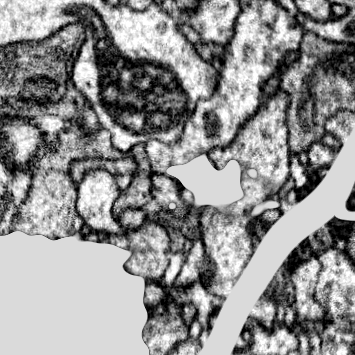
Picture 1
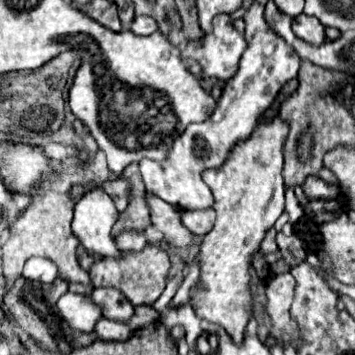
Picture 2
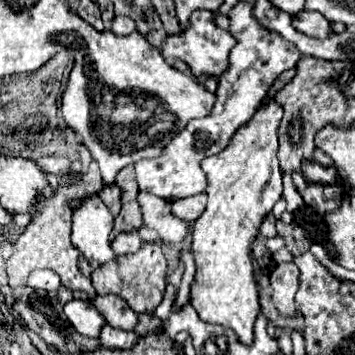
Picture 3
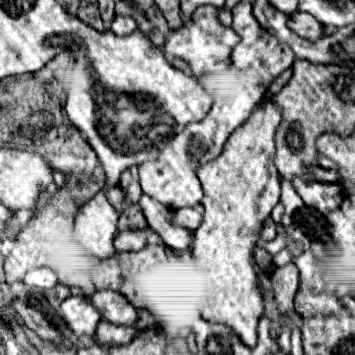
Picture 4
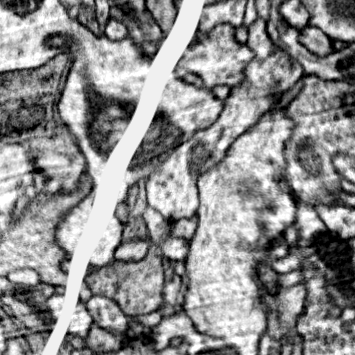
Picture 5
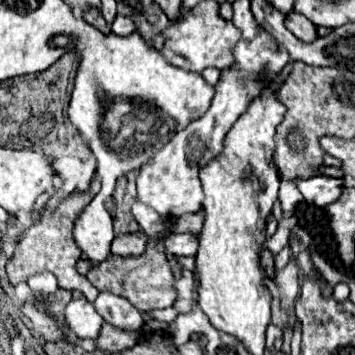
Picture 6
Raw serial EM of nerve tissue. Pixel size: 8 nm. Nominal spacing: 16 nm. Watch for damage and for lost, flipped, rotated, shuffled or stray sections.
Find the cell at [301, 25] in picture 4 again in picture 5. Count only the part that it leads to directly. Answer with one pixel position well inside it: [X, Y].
[320, 44]

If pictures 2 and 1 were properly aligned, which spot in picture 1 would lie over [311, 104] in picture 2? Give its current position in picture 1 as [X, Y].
[311, 74]

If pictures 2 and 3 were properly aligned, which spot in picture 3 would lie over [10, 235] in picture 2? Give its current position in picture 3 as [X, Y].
[12, 251]

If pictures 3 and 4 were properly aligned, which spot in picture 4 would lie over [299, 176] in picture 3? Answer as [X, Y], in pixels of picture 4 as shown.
[299, 178]

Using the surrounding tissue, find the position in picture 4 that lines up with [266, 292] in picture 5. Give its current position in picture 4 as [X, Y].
[263, 275]

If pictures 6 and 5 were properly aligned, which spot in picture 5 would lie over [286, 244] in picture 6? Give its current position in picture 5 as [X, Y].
[297, 269]

